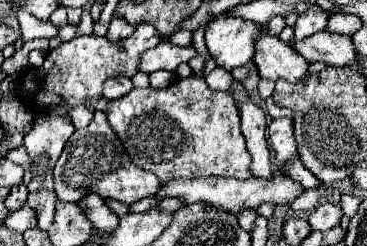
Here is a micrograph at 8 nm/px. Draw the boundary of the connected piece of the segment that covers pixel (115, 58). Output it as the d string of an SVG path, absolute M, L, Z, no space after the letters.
M140 24L134 34L120 42L108 42L96 34L76 36L68 42L62 42L56 50L52 50L40 68L32 68L26 72L22 80L24 96L34 100L42 108L60 108L62 104L82 106L88 98L102 96L102 82L112 76L134 76L138 72L140 56L144 50L160 44L160 34L150 24Z

